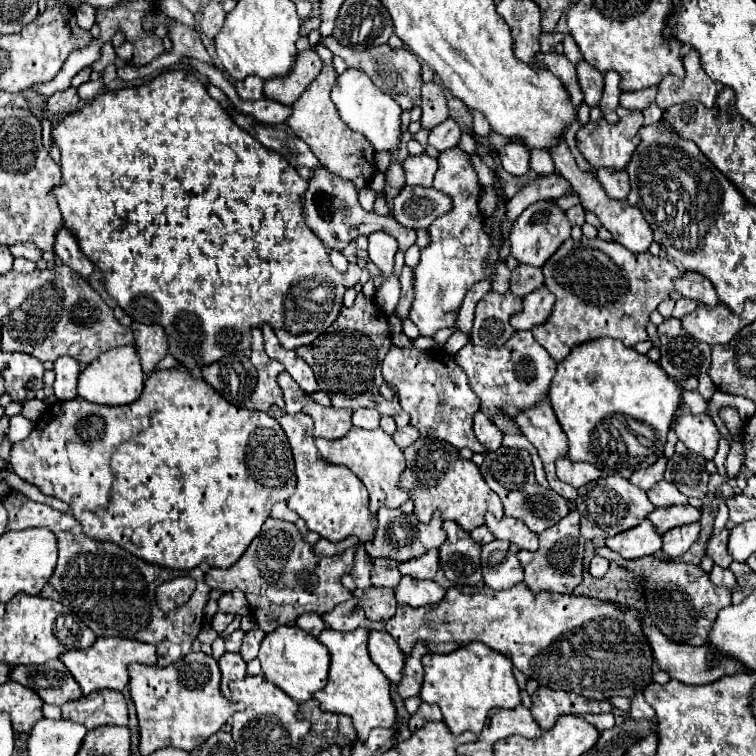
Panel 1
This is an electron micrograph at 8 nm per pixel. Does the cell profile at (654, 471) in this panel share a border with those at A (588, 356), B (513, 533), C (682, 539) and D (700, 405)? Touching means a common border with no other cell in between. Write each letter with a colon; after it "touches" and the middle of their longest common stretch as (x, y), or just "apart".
A: touches (645, 467)
B: apart
C: apart
D: apart

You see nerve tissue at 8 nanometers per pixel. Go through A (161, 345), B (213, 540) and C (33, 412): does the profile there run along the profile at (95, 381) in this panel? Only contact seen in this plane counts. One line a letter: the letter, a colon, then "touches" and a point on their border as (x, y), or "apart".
A: touches (139, 359)
B: touches (116, 405)
C: apart

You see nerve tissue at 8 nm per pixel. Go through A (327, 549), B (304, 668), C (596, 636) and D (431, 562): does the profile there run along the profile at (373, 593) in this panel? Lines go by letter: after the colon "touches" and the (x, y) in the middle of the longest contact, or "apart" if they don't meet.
A: apart
B: apart
C: touches (393, 614)
D: apart

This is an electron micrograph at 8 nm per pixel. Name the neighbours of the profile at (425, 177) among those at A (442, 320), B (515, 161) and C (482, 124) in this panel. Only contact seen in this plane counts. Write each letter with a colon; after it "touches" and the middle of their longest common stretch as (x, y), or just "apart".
A: touches (435, 172)
B: apart
C: apart

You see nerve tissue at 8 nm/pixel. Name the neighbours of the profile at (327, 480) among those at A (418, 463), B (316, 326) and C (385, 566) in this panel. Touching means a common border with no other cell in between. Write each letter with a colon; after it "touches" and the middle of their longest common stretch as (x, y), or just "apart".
A: apart
B: apart
C: apart

